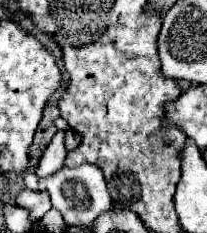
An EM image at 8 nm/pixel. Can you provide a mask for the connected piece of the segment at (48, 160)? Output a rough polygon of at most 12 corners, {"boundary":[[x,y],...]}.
{"boundary":[[59,117],[57,131],[35,169],[39,177],[49,177],[65,167],[65,129]]}

